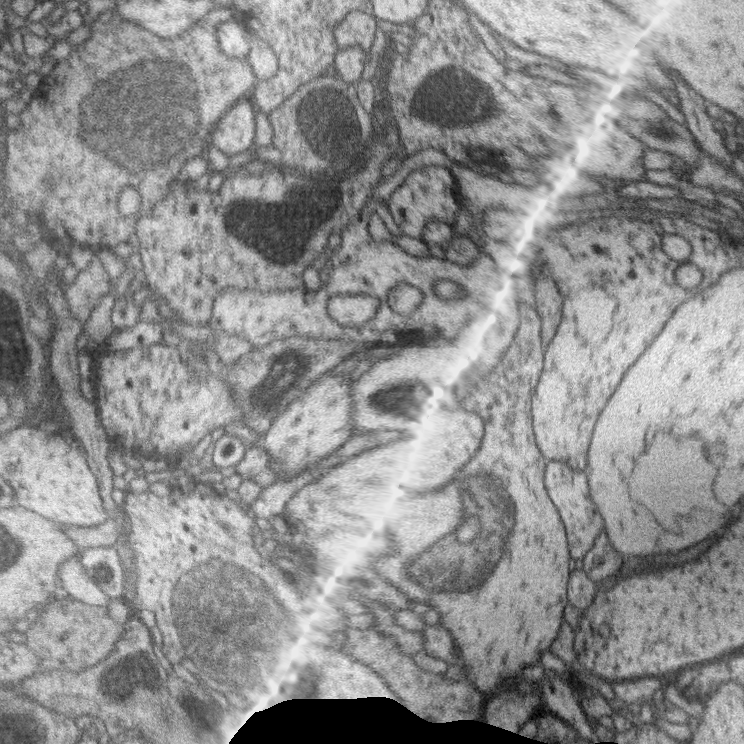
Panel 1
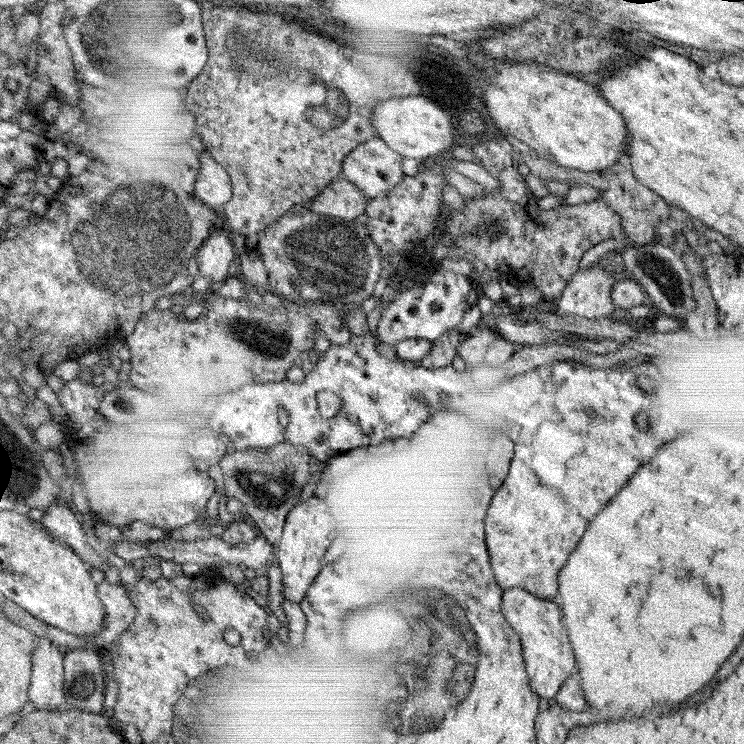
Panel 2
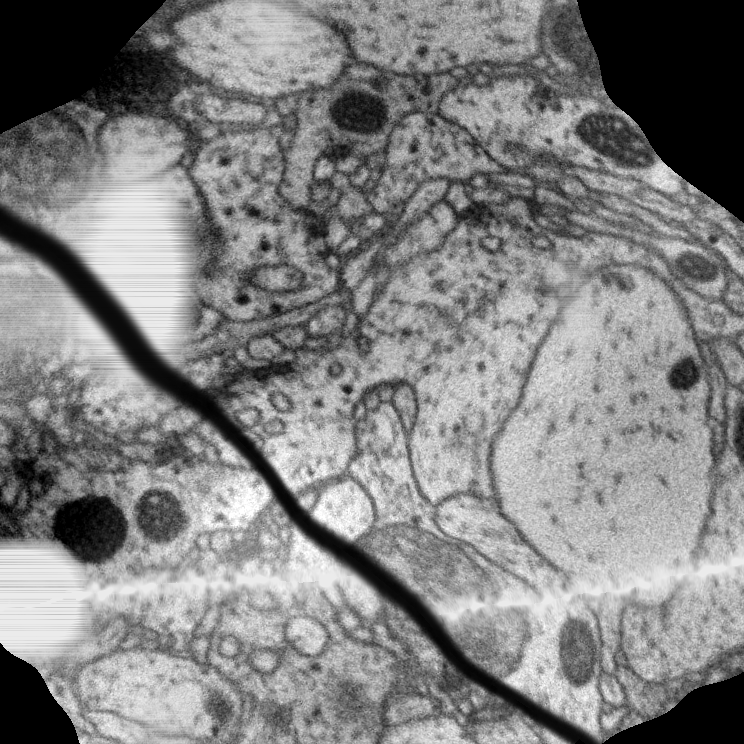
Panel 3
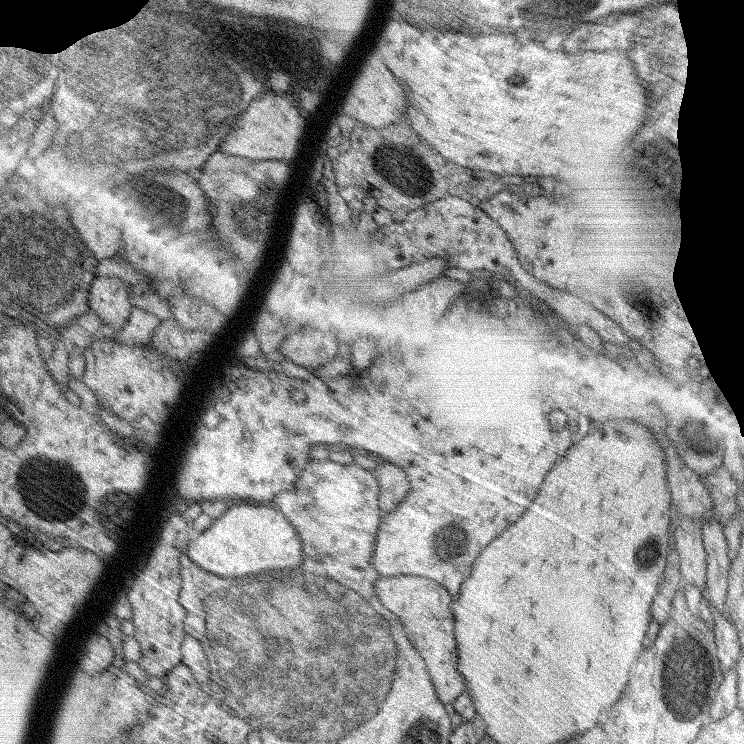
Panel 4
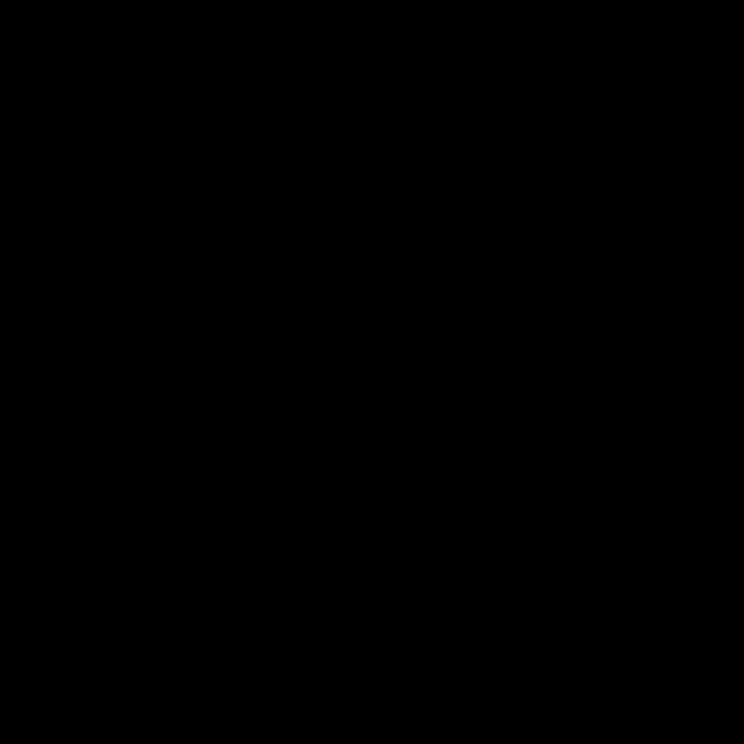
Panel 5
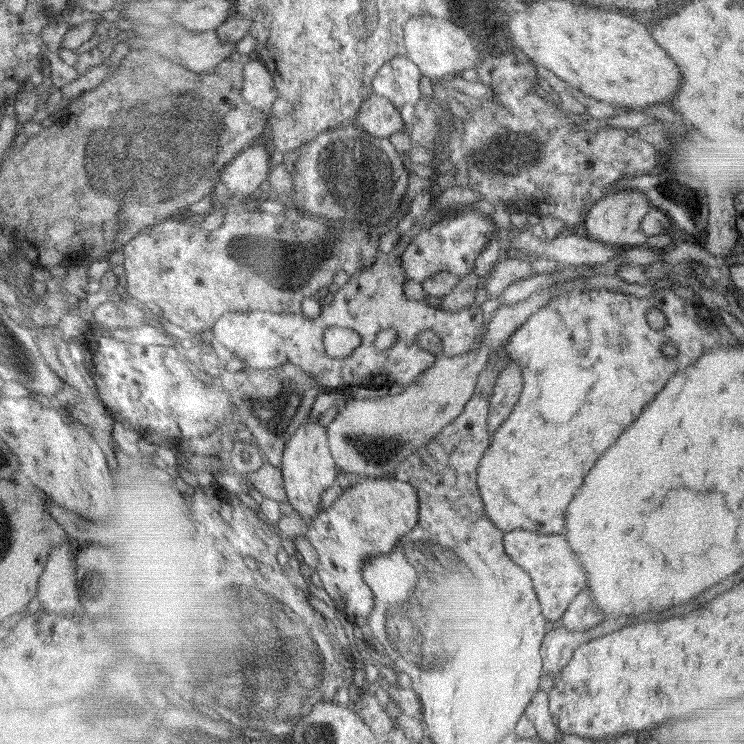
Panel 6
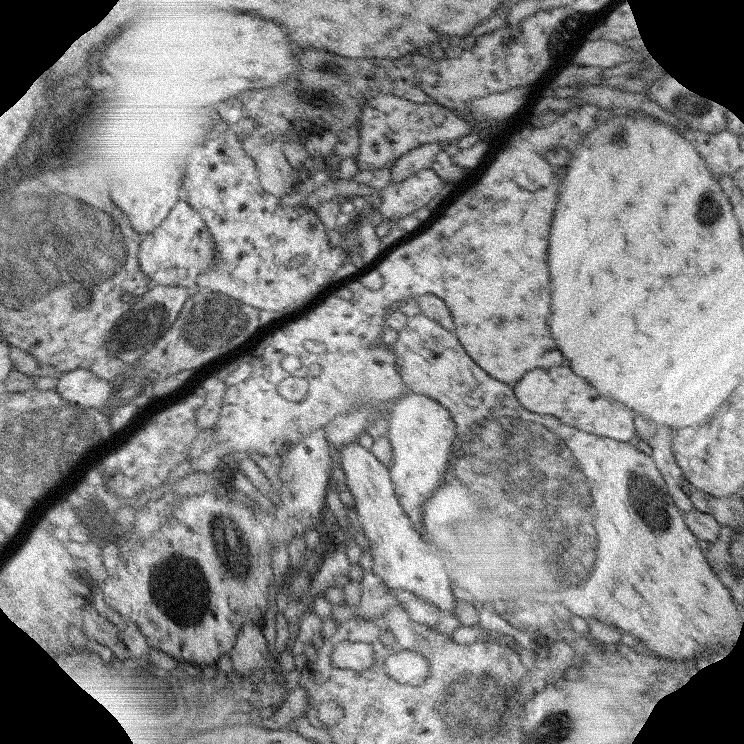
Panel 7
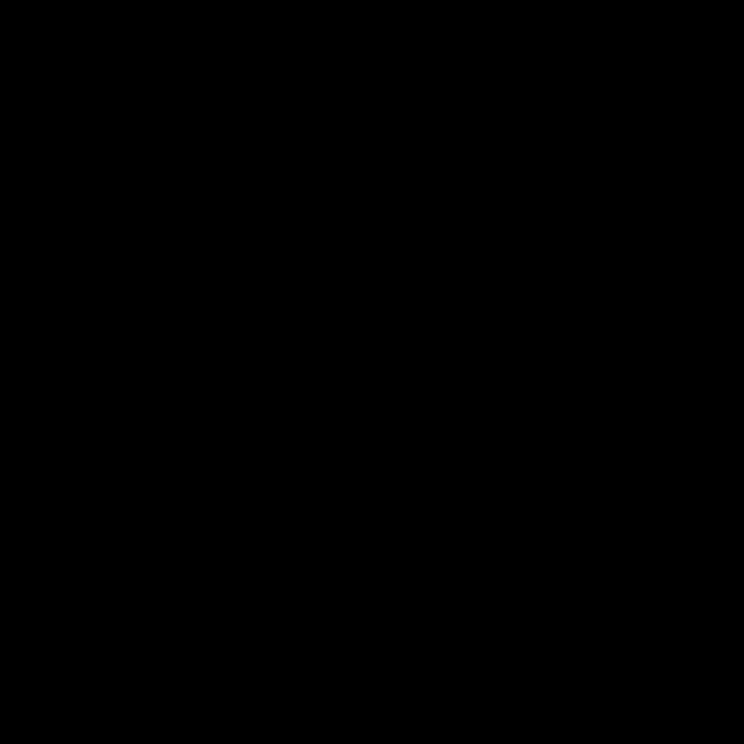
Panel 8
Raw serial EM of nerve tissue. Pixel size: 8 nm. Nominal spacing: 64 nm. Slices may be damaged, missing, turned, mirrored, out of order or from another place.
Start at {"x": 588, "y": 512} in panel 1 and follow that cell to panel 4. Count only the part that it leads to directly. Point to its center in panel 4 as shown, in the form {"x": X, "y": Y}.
{"x": 416, "y": 598}

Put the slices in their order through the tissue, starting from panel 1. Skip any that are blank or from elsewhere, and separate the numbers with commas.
1, 6, 2, 7, 3, 4

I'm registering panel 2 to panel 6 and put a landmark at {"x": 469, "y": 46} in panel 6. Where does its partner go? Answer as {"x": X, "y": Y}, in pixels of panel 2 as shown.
{"x": 456, "y": 127}

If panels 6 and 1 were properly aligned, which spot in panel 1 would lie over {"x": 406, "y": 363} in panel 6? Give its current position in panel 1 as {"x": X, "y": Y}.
{"x": 442, "y": 315}

